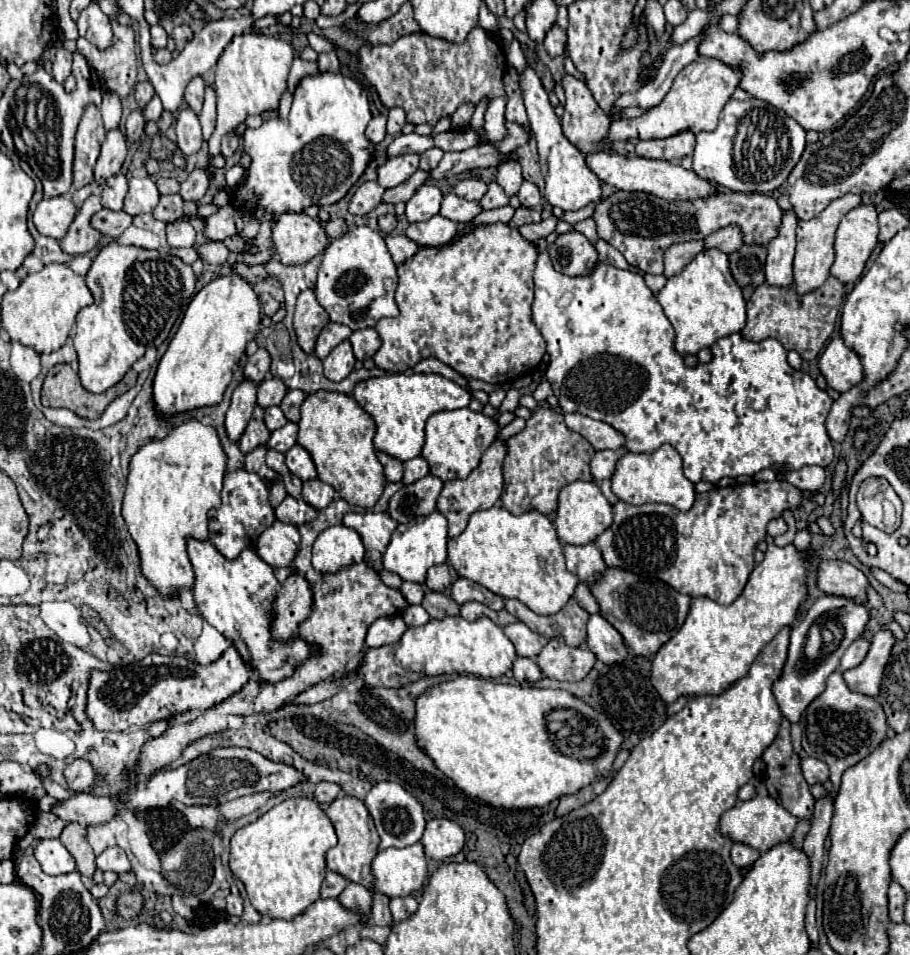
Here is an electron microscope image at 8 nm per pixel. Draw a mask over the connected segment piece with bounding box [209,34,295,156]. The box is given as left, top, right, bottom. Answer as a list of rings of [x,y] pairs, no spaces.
[[[241,34],[235,36],[215,66],[215,92],[217,92],[217,126],[209,138],[209,154],[221,154],[221,138],[245,122],[251,114],[263,114],[279,108],[281,94],[287,88],[287,74],[293,62],[295,50],[283,38],[267,34]]]

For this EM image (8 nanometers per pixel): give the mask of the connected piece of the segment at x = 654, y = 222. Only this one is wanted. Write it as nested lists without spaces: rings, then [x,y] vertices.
[[[613,192],[593,210],[593,220],[597,224],[599,238],[617,248],[631,266],[645,274],[661,274],[663,252],[671,244],[703,240],[723,226],[737,224],[743,230],[745,244],[767,246],[767,242],[777,234],[781,214],[783,212],[775,198],[767,194],[723,192],[695,200],[663,200],[645,192]]]

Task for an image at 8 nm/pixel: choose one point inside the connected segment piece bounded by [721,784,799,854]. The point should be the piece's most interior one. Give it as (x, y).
(761, 822)

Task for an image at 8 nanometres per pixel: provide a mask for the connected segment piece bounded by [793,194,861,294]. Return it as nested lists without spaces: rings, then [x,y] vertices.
[[[847,194],[843,198],[833,200],[819,216],[815,216],[809,222],[799,220],[797,226],[797,254],[795,254],[795,264],[793,264],[793,278],[797,284],[797,290],[801,294],[817,290],[827,278],[829,278],[829,268],[835,260],[835,250],[833,250],[833,242],[835,242],[835,230],[841,222],[841,218],[851,212],[853,208],[857,208],[861,204],[861,196],[859,194]]]

